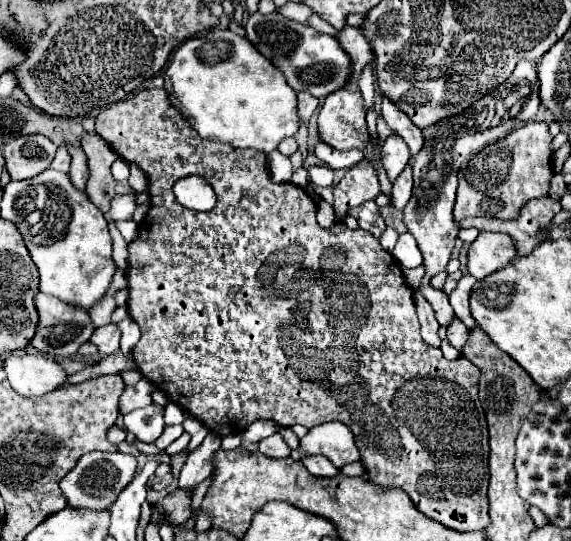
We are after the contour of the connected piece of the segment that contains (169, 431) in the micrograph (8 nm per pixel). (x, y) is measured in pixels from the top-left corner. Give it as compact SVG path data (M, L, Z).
M165 426L161 438L159 438L155 444L157 444L157 448L165 450L165 448L167 448L173 440L177 440L181 434L183 434L183 426Z

